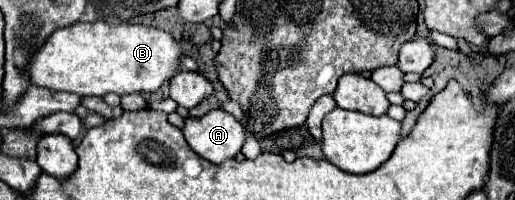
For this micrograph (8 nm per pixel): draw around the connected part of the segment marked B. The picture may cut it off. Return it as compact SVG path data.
M105 21L75 23L57 29L45 41L37 57L31 59L27 75L33 85L53 91L71 91L83 97L103 97L107 93L153 93L179 71L181 57L181 47L173 35L163 29L129 23L107 25Z

